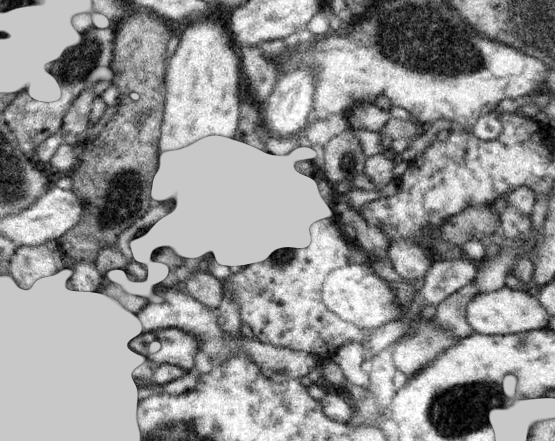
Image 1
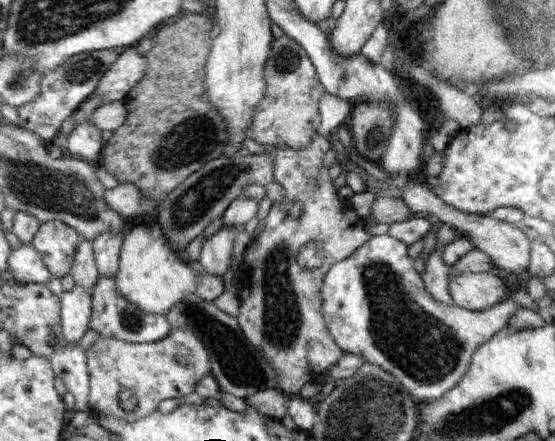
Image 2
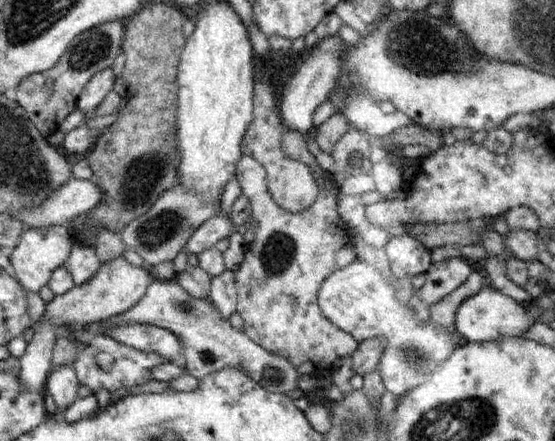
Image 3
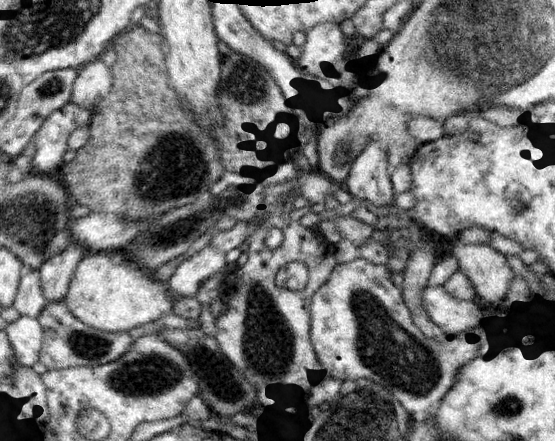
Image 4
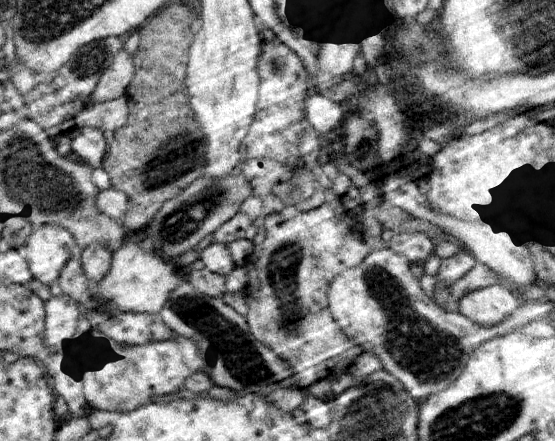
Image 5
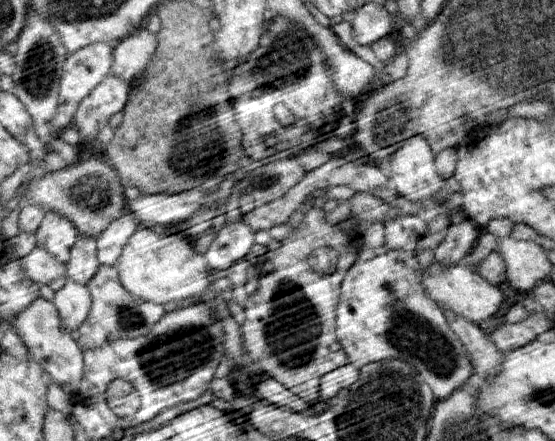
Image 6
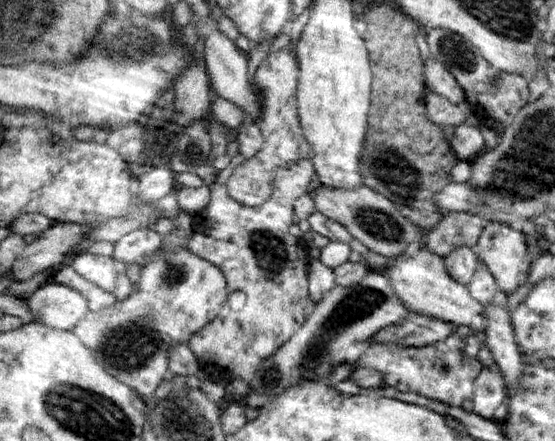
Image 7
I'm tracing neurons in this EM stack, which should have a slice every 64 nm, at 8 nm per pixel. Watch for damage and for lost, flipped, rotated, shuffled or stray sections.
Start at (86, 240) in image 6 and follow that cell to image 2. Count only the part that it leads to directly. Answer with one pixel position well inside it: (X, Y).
(84, 273)

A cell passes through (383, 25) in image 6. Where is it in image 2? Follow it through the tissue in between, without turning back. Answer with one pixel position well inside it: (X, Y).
(361, 15)

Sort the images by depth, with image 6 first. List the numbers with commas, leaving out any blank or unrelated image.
6, 4, 2, 5, 7, 3, 1

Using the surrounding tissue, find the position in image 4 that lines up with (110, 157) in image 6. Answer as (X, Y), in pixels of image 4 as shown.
(68, 174)

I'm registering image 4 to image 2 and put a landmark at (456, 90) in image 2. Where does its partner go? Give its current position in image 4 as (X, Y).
(414, 111)

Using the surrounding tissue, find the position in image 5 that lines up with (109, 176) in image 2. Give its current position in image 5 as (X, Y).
(111, 181)

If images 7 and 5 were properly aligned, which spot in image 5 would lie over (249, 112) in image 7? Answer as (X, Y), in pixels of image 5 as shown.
(304, 112)

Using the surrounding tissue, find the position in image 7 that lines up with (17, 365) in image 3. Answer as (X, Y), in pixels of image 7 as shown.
(534, 376)

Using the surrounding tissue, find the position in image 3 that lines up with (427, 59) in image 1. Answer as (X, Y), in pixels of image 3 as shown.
(434, 68)

